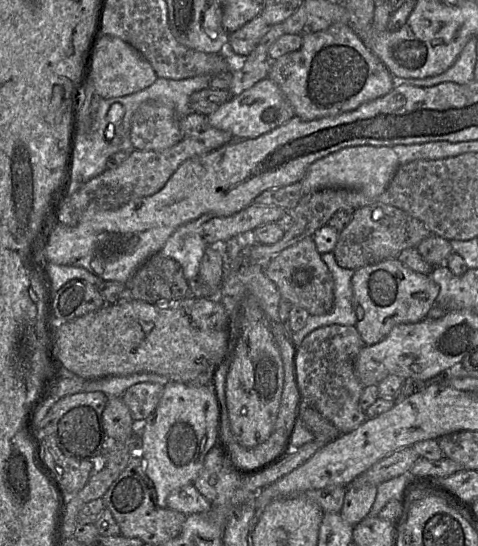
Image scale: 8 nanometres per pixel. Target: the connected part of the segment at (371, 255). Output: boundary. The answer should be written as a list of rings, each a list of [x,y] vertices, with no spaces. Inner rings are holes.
[[[374,203],[353,211],[351,221],[338,234],[332,253],[340,267],[357,270],[396,258],[401,251],[417,247],[431,234],[423,222],[404,210],[383,203]]]

